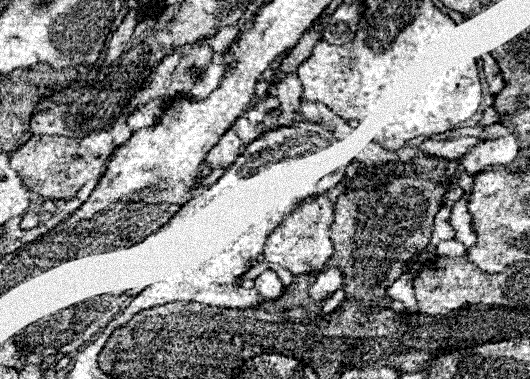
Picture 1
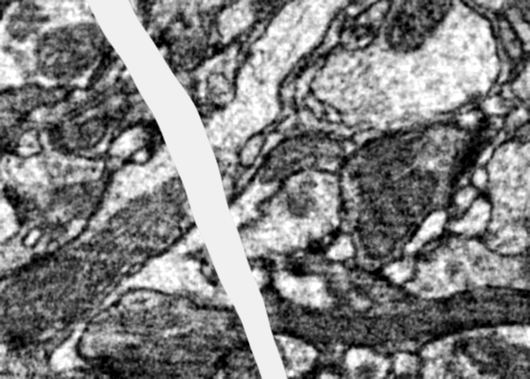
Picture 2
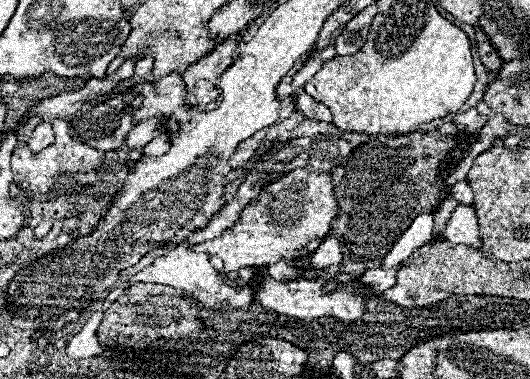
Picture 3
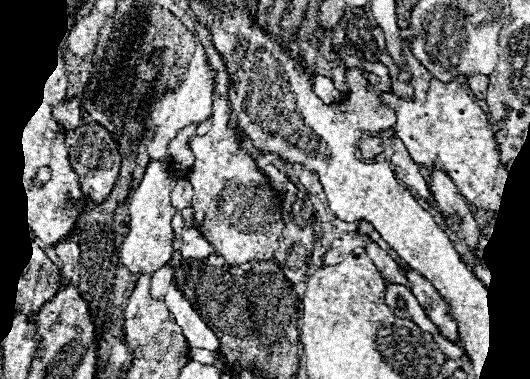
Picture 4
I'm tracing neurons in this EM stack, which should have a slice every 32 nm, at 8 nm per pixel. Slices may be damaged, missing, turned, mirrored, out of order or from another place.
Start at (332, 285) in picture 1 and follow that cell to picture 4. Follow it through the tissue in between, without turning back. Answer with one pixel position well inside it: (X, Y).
(192, 245)

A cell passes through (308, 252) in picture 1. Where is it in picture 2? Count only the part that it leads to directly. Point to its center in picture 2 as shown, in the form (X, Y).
(304, 216)

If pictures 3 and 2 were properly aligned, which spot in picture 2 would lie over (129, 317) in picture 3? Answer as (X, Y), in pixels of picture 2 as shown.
(115, 324)

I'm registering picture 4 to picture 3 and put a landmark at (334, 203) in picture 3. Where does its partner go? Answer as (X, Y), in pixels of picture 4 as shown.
(240, 255)

